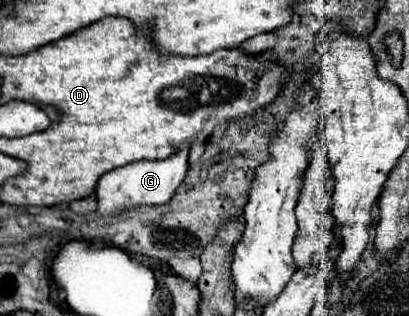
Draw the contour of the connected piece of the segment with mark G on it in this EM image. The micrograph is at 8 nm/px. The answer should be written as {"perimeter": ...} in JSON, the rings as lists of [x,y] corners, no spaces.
{"perimeter":[[[176,152],[176,156],[170,156],[168,160],[142,160],[126,164],[124,168],[116,168],[98,180],[96,186],[98,214],[116,216],[124,208],[136,208],[142,204],[164,204],[174,196],[186,172],[188,172],[188,152]]]}

